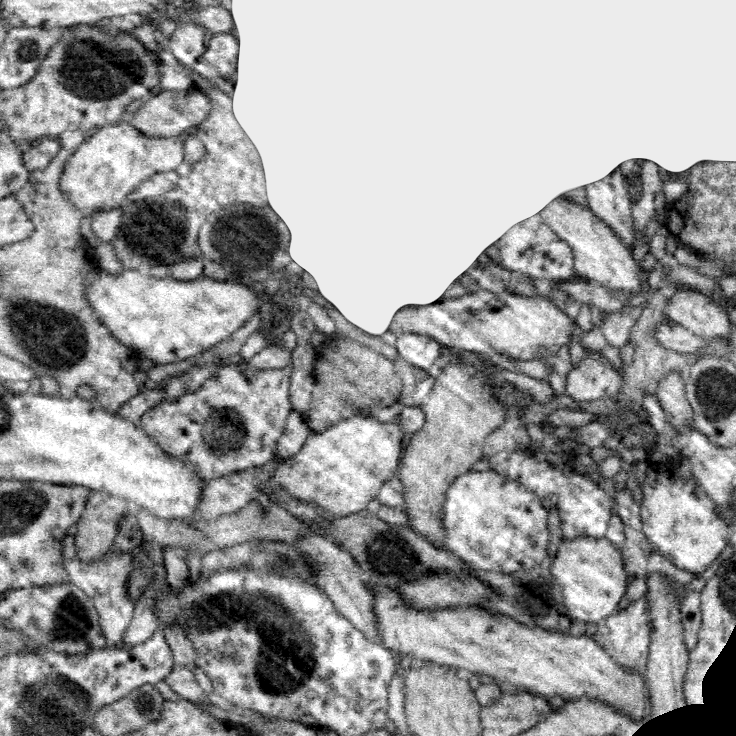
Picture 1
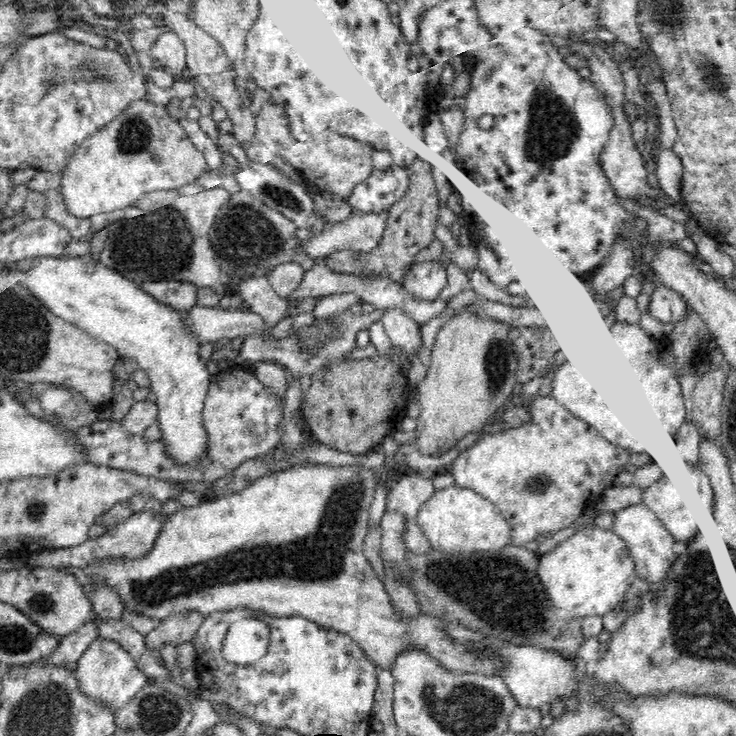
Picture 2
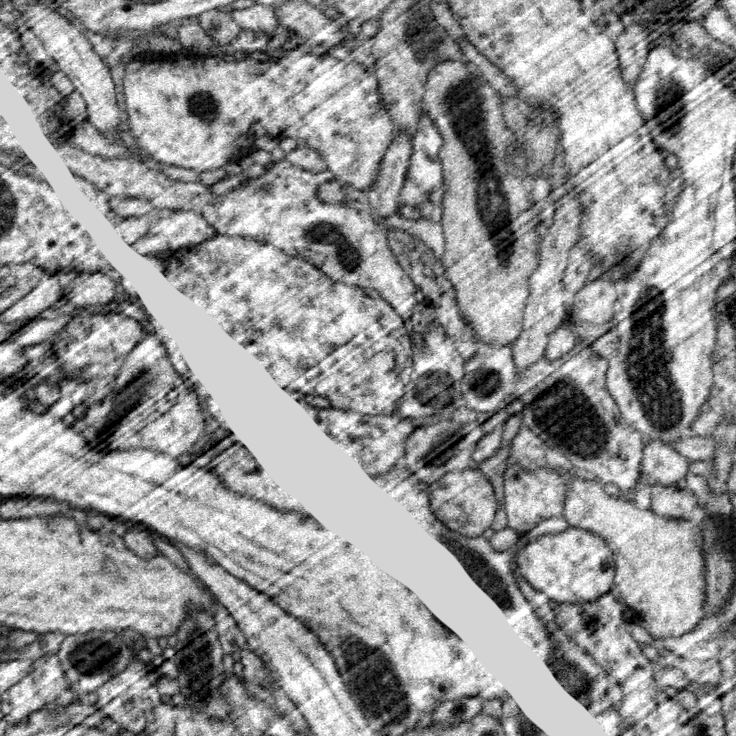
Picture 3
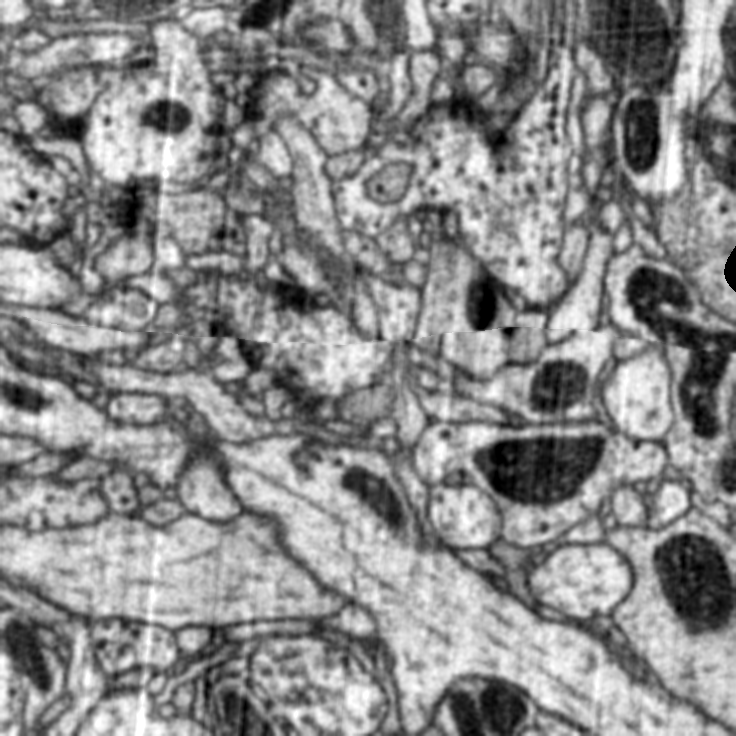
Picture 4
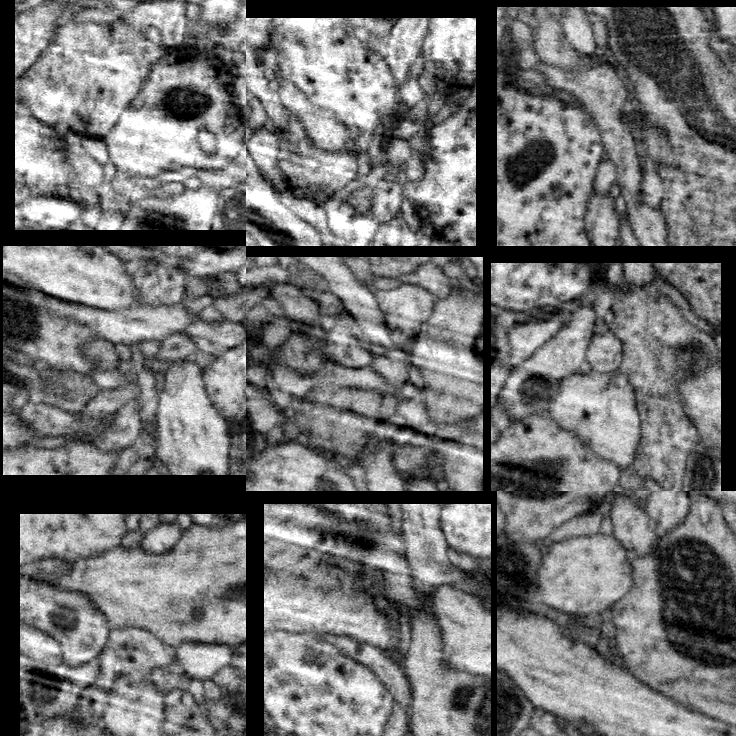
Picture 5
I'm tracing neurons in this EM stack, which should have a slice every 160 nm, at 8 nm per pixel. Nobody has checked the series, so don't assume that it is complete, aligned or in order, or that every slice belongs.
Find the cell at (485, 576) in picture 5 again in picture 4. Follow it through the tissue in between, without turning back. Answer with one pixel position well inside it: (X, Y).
(517, 562)

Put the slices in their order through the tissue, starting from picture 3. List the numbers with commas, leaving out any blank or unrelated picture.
3, 4, 5, 2, 1

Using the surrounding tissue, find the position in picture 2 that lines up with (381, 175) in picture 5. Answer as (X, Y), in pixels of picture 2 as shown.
(405, 154)

